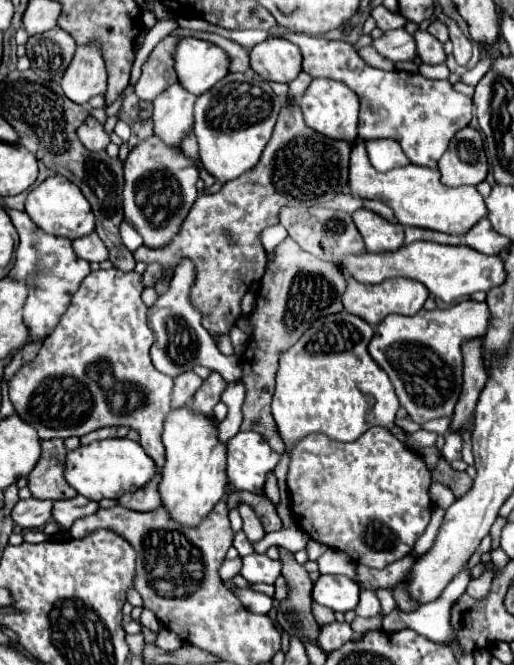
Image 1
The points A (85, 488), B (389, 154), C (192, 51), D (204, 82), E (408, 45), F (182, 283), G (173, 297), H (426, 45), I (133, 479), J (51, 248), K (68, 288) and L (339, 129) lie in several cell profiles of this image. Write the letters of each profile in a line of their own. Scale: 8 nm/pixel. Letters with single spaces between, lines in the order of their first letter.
A I
B
C D
E
F G
H
J K
L

